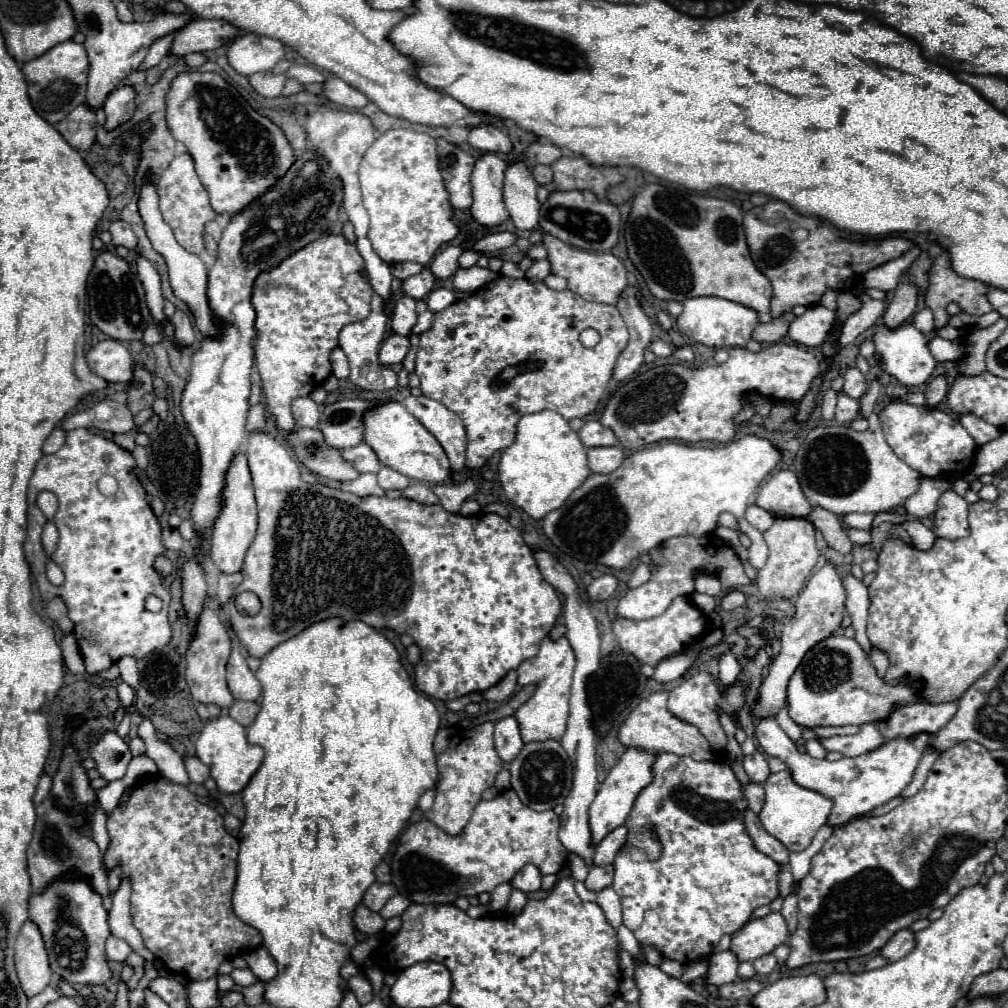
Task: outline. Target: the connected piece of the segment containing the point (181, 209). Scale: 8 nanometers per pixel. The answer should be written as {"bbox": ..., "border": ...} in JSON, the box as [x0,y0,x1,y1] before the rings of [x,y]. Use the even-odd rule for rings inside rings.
{"bbox":[158,153,214,255],"border":[[[188,153],[176,157],[168,169],[158,179],[158,193],[160,193],[160,209],[164,215],[164,221],[170,225],[170,229],[176,235],[176,241],[190,253],[200,255],[204,251],[204,225],[208,221],[214,221],[214,209],[208,201],[208,191],[200,183],[194,161]]]}

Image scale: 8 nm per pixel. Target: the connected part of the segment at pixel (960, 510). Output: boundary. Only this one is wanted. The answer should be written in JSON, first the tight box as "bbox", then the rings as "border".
{"bbox":[932,489,970,539],"border":[[[952,489],[940,495],[932,519],[932,531],[936,537],[946,537],[946,539],[962,539],[970,535],[968,503],[964,501],[964,497],[960,497]]]}

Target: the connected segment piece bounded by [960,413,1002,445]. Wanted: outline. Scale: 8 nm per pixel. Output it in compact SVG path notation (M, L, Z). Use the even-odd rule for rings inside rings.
M970 413L962 415L962 417L960 417L960 423L962 423L962 427L972 435L972 439L974 439L978 445L984 445L984 443L988 443L988 441L994 441L994 439L998 439L998 437L1002 435L1002 431L1000 431L998 427L994 427L994 425L986 423L986 421L982 421L980 417L970 415Z

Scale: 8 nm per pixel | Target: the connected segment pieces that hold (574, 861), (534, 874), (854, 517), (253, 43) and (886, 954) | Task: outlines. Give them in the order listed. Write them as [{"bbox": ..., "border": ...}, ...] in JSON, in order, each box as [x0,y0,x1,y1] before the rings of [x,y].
[{"bbox":[566,853,588,881],"border":[[[568,853],[566,865],[568,865],[568,869],[570,869],[570,873],[572,873],[572,877],[574,877],[576,881],[584,881],[584,879],[586,879],[586,875],[588,875],[588,865],[586,865],[584,859],[580,859],[580,857],[574,855],[574,853]]]},{"bbox":[510,865,542,893],"border":[[[526,865],[526,867],[522,867],[522,871],[518,871],[518,875],[514,875],[514,879],[510,883],[512,883],[514,889],[520,889],[524,893],[530,893],[530,891],[540,889],[542,873],[534,865]]]},{"bbox":[844,513,874,529],"border":[[[850,513],[850,515],[844,517],[846,525],[848,525],[848,527],[856,527],[856,529],[870,529],[872,519],[874,519],[872,513],[864,513],[864,515],[860,515],[860,513]]]},{"bbox":[226,33,284,77],"border":[[[244,33],[228,43],[226,59],[236,73],[250,77],[260,71],[270,71],[276,61],[284,57],[284,49],[284,43],[276,39],[256,33]]]},{"bbox":[880,929,914,961],"border":[[[902,929],[898,933],[892,935],[890,943],[886,943],[886,947],[882,947],[880,955],[886,959],[886,961],[898,961],[902,959],[904,955],[908,955],[912,949],[914,949],[914,933],[908,931],[908,929]]]}]

